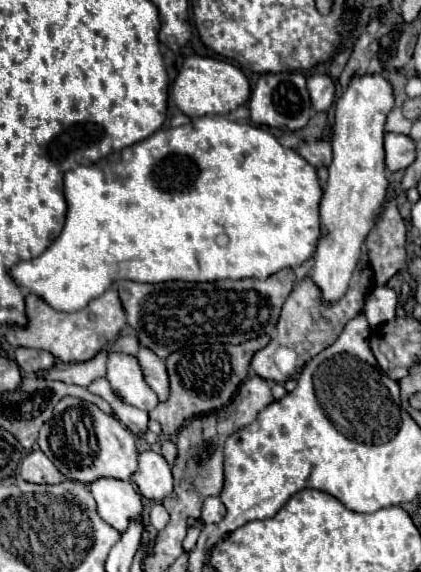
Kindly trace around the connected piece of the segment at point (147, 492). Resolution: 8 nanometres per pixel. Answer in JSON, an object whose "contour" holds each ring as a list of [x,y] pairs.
{"contour":[[[145,450],[139,454],[139,468],[133,476],[133,482],[137,484],[141,496],[155,502],[161,502],[173,490],[171,468],[155,450]]]}

